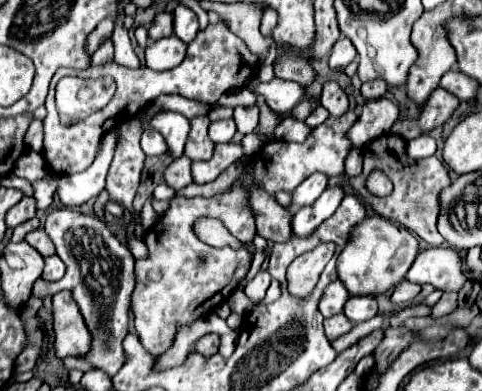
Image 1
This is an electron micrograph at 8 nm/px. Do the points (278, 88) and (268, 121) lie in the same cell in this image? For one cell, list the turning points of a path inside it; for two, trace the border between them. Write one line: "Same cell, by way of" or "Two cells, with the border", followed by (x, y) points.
Two cells, with the border (255, 93), (263, 96), (265, 98), (265, 101), (267, 102), (267, 105), (274, 112), (281, 114)

